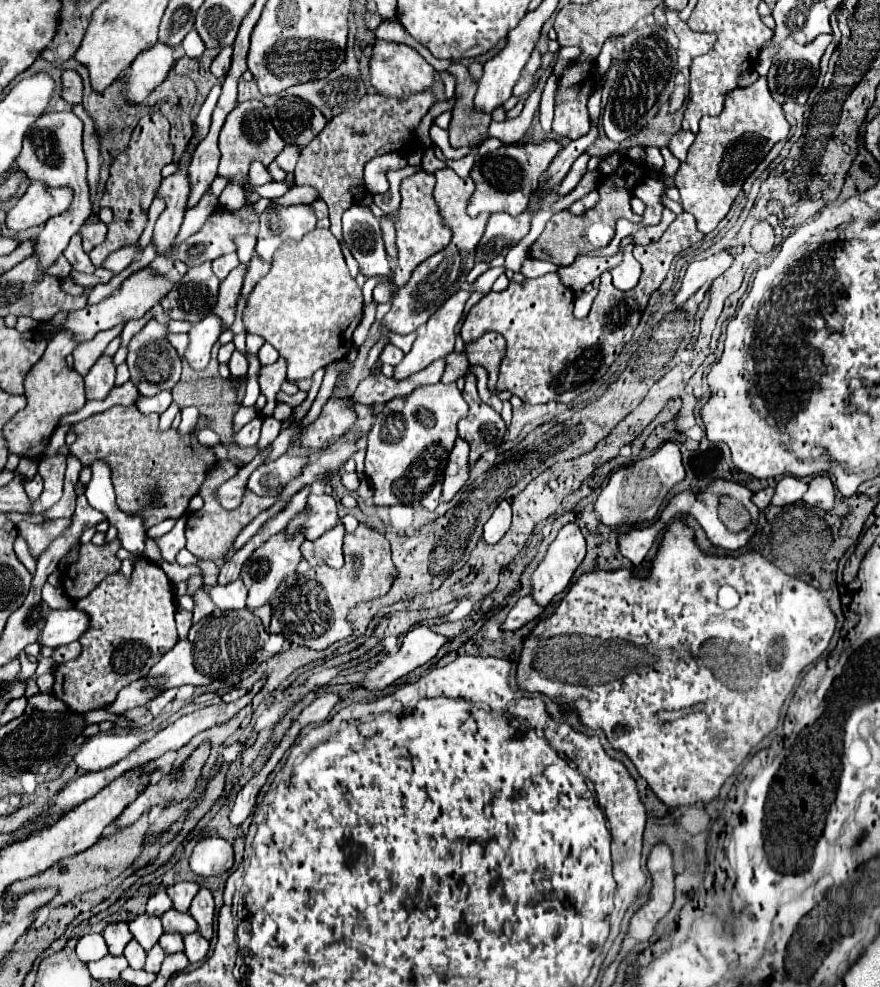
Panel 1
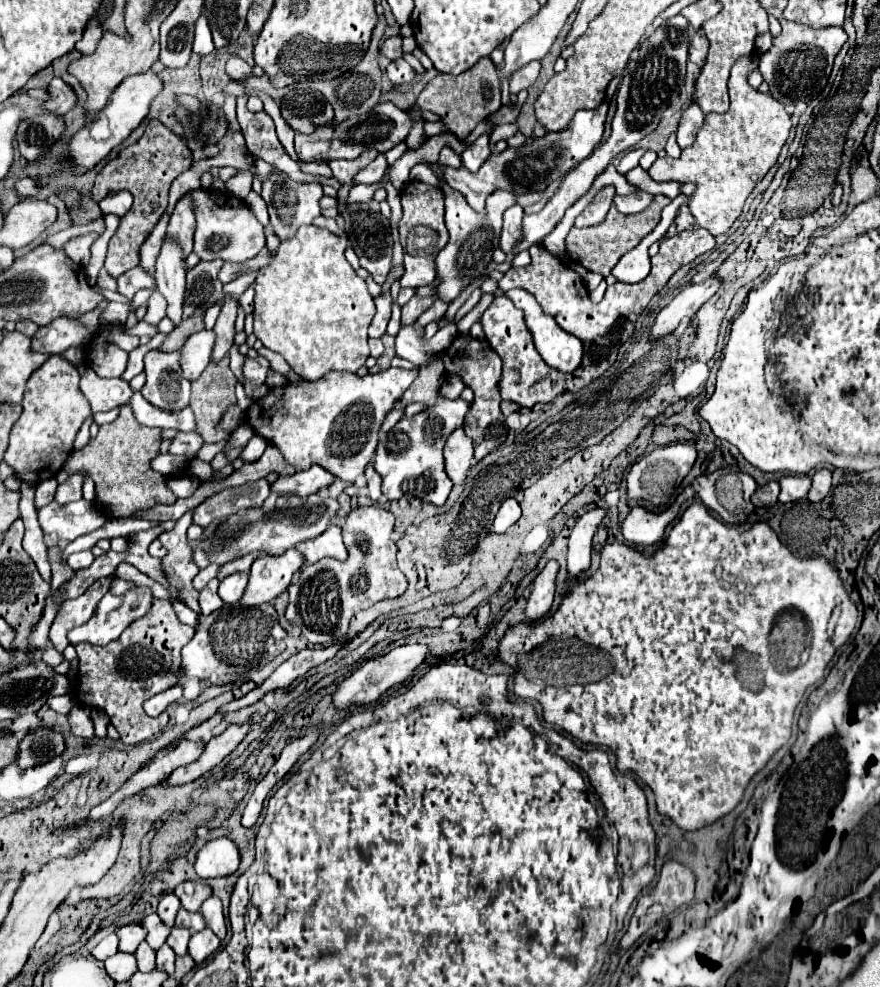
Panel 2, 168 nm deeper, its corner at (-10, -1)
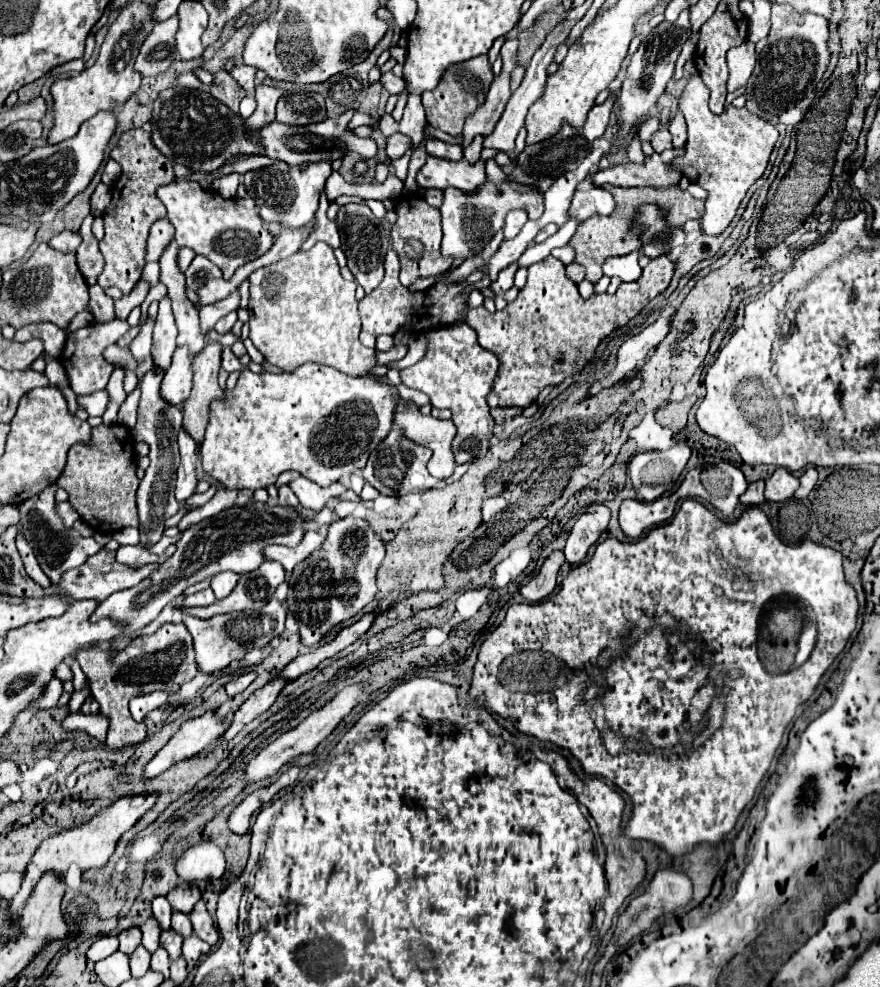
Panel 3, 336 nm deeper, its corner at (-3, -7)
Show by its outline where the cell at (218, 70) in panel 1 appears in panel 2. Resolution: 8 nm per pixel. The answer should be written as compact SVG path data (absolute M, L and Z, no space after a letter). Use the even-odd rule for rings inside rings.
M231 57L229 61L227 61L227 75L231 77L231 79L247 79L247 77L251 77L253 75L253 67L249 67L243 59L239 59L239 57Z

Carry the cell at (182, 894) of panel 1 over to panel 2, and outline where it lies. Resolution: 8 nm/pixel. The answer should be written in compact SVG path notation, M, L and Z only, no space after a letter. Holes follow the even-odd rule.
M185 881L175 889L175 895L187 911L199 911L201 903L211 895L211 887L207 883Z

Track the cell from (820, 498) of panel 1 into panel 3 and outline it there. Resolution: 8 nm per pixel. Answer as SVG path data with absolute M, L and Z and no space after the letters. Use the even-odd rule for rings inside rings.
M806 469L802 475L800 475L800 489L794 493L796 499L804 499L810 495L810 491L814 489L818 481L818 471L816 469Z

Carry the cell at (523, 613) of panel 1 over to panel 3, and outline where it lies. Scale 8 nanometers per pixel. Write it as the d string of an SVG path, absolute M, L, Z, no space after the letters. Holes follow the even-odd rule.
M554 551L542 565L540 573L528 581L526 585L520 587L520 595L528 601L528 603L538 603L542 599L546 599L548 595L552 595L554 587L556 587L556 577L560 571L560 565L564 563L564 553L562 551Z

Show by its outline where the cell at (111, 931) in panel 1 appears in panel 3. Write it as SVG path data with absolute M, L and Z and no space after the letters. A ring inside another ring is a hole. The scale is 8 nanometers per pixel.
M130 927L130 929L122 931L122 933L118 935L118 939L120 939L120 947L118 947L118 949L120 949L122 953L130 955L130 953L140 945L140 937L142 937L142 933L140 933L138 927Z

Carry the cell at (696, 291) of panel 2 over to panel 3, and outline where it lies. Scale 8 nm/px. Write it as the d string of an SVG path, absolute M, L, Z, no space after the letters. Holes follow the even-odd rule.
M672 313L660 315L652 325L648 325L644 331L638 335L630 337L618 351L618 365L616 369L608 375L606 383L594 383L590 389L590 395L596 395L600 389L614 385L620 381L628 371L638 369L644 365L646 357L656 349L656 345L668 335L668 327L672 327Z

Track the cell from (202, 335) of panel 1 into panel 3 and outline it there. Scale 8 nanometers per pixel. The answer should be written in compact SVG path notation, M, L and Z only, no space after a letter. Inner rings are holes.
M178 347L174 351L172 365L162 379L160 395L172 405L180 405L188 399L190 389L192 389L192 355L188 353L188 349Z

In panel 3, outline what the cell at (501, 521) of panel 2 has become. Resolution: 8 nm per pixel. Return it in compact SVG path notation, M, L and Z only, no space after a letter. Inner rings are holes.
M494 497L494 499L488 499L484 505L482 505L482 517L484 517L484 523L490 523L494 519L496 513L504 511L506 507L506 499L504 497Z

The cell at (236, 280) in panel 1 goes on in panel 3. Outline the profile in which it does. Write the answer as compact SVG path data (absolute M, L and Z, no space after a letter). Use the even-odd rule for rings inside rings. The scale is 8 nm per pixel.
M208 341L206 349L202 349L194 357L194 387L190 397L182 405L182 425L194 437L196 443L204 441L204 431L210 417L210 403L224 397L224 391L218 385L220 353L222 345L218 341Z

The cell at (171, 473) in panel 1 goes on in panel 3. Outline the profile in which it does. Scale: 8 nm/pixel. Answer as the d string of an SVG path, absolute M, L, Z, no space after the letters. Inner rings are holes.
M98 425L92 429L90 443L76 443L68 451L68 463L62 477L56 481L58 487L66 489L68 503L78 511L78 515L94 529L112 535L124 527L138 527L138 507L136 507L136 453L134 437L128 427Z

